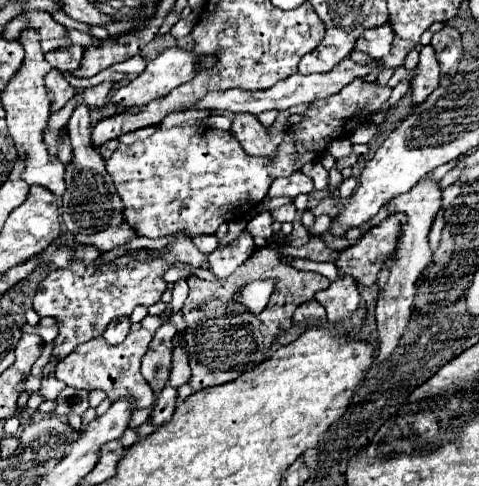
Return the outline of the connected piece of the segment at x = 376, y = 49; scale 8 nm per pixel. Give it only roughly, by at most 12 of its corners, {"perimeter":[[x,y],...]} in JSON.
{"perimeter":[[393,26],[365,30],[355,48],[381,58],[389,54]]}

